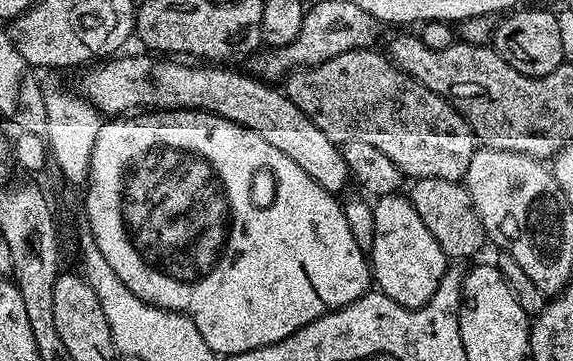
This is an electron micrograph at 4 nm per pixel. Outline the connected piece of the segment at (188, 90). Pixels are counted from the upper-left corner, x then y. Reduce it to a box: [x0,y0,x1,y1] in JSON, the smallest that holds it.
[83,55,349,195]

